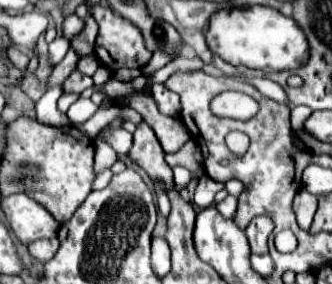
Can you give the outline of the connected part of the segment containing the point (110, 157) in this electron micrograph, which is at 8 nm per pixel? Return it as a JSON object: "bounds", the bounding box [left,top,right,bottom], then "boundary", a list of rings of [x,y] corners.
{"bounds":[94,141,118,175],"boundary":[[[96,141],[96,161],[94,161],[94,173],[98,175],[104,169],[110,169],[116,163],[118,155],[116,151],[112,151],[112,147],[108,147],[108,143],[104,141]]]}

